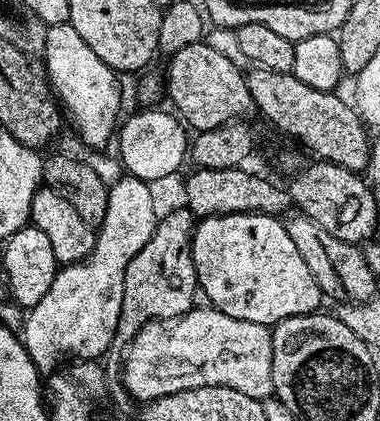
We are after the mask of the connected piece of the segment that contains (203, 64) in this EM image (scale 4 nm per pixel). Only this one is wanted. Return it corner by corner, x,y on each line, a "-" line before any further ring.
202,41
194,42
190,46
176,51
168,57
168,63
170,63
170,66
167,67
166,71
164,70
165,92
168,97
170,93
170,101
175,105
173,108
176,110
177,116
191,130
201,131
228,125
232,121
245,118
245,113
254,109
254,101
250,98
250,92
246,86
246,73
233,64
227,56

